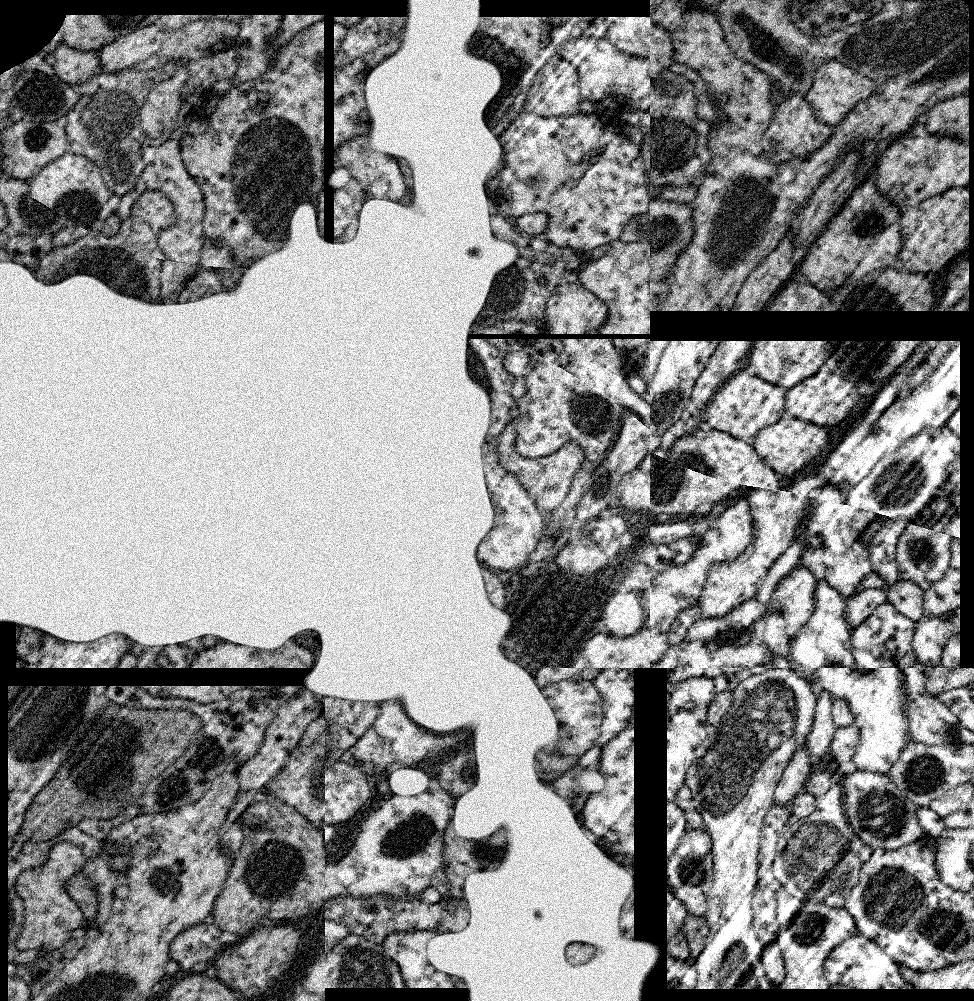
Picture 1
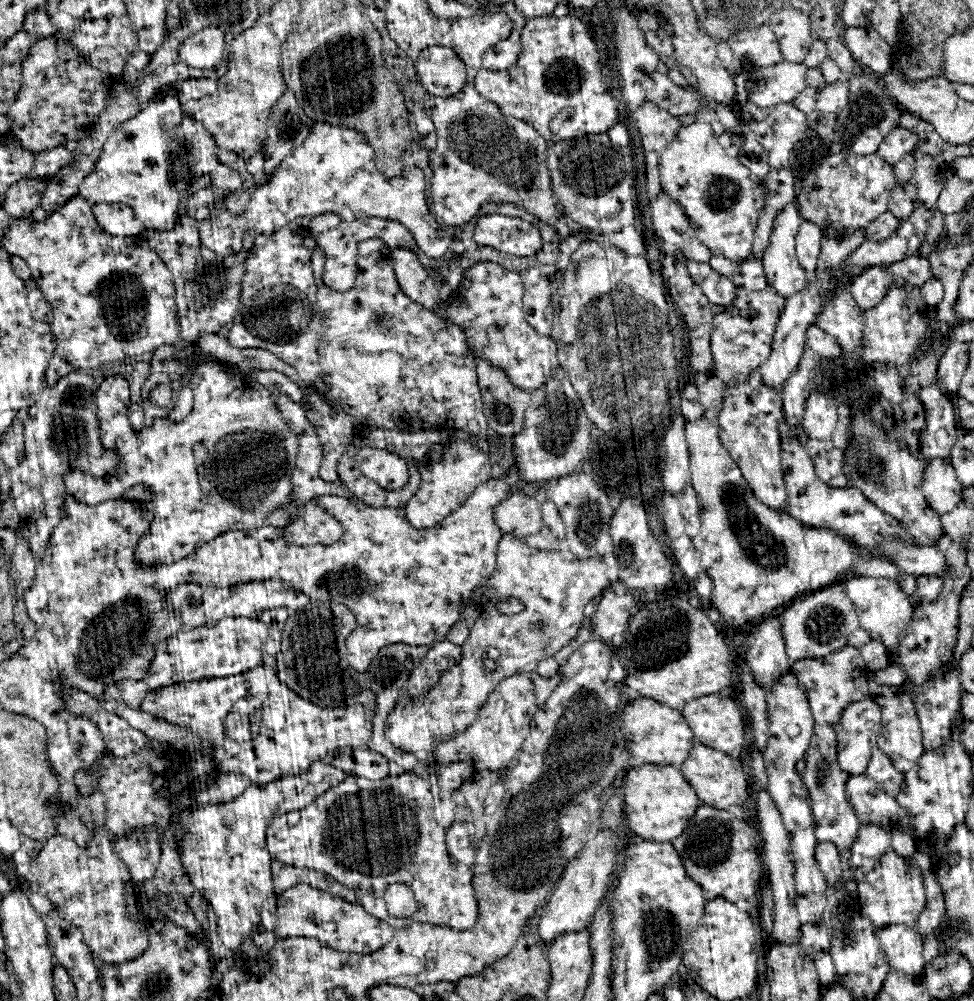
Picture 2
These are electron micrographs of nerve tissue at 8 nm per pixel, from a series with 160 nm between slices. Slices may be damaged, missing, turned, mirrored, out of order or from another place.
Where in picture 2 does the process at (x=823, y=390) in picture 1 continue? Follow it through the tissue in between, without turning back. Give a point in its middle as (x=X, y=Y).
(x=721, y=781)

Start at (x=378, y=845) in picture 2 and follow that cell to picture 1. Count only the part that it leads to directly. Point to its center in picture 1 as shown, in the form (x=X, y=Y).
(x=587, y=177)

